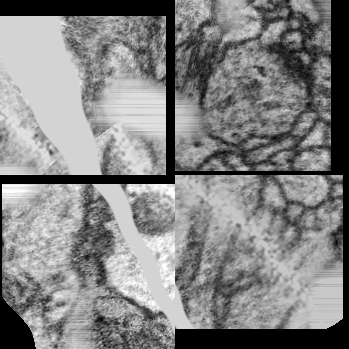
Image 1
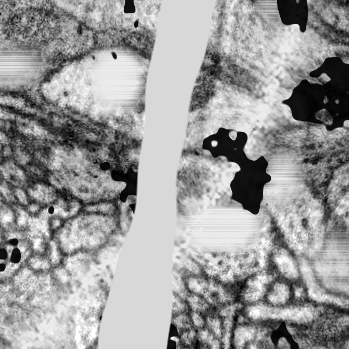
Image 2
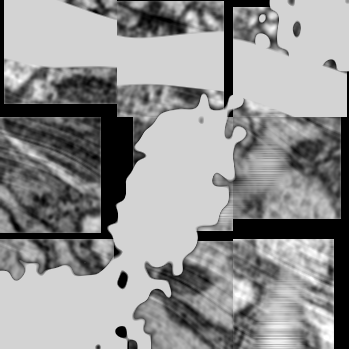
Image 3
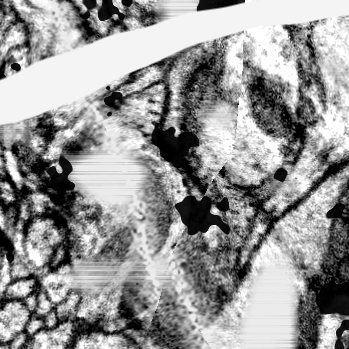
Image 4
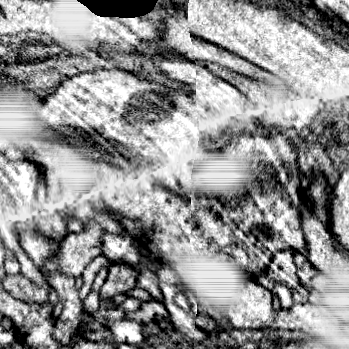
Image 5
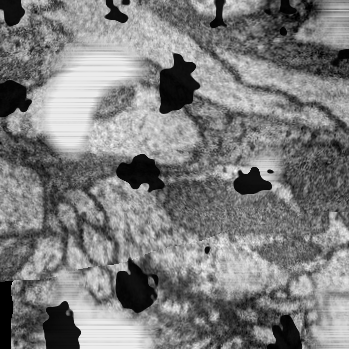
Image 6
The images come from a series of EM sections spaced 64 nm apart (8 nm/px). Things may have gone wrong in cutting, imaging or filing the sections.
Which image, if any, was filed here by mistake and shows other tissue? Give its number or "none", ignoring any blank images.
none

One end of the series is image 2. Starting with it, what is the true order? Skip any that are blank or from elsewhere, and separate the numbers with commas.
2, 1, 5, 4, 3, 6

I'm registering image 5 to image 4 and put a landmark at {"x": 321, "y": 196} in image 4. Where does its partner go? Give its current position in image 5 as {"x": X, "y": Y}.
{"x": 219, "y": 24}

